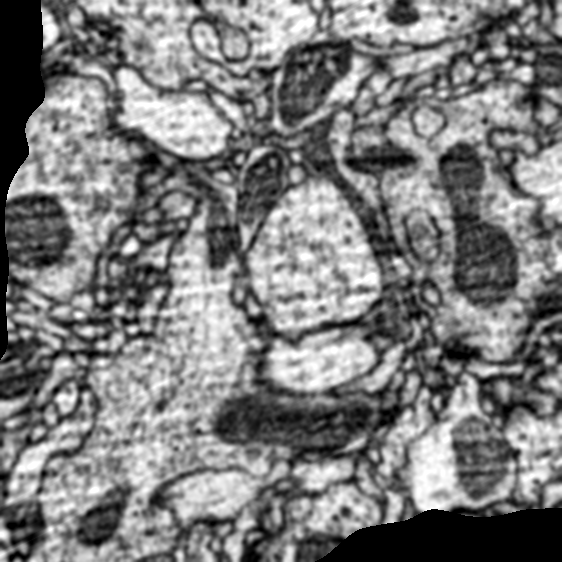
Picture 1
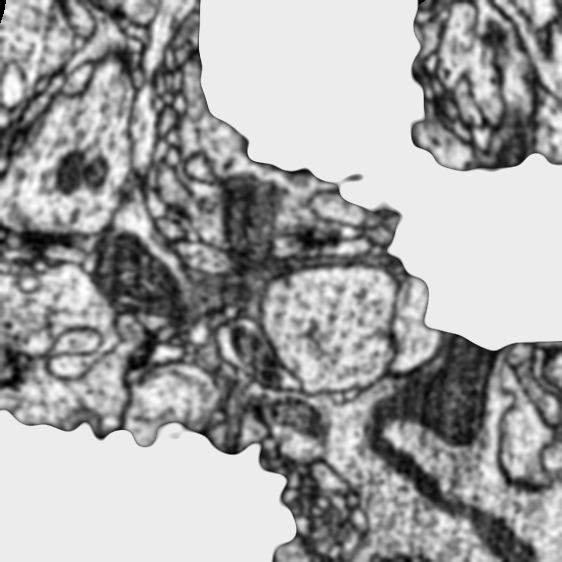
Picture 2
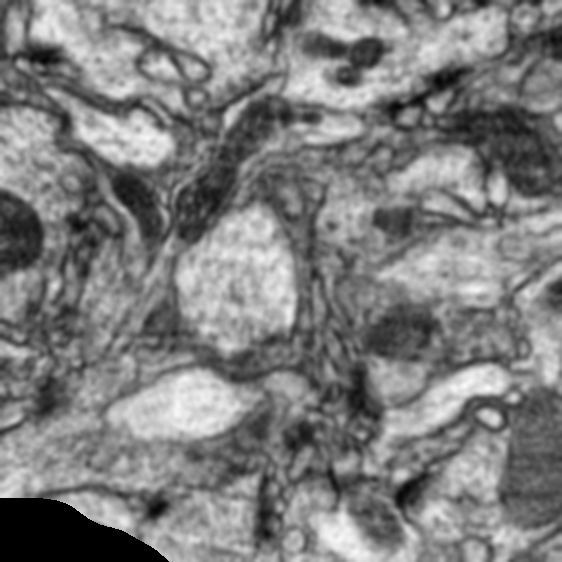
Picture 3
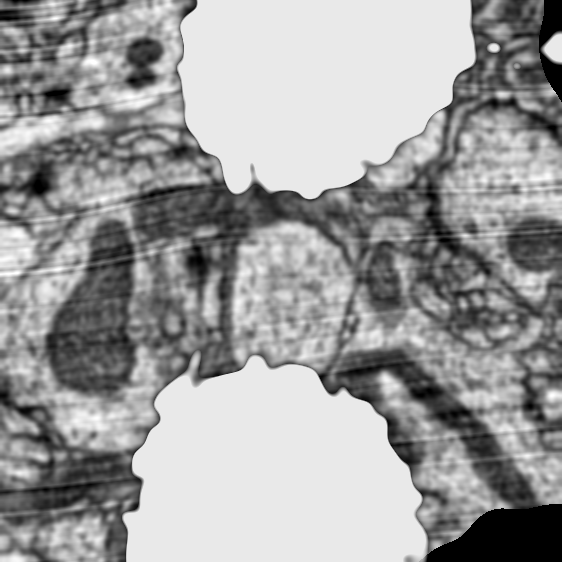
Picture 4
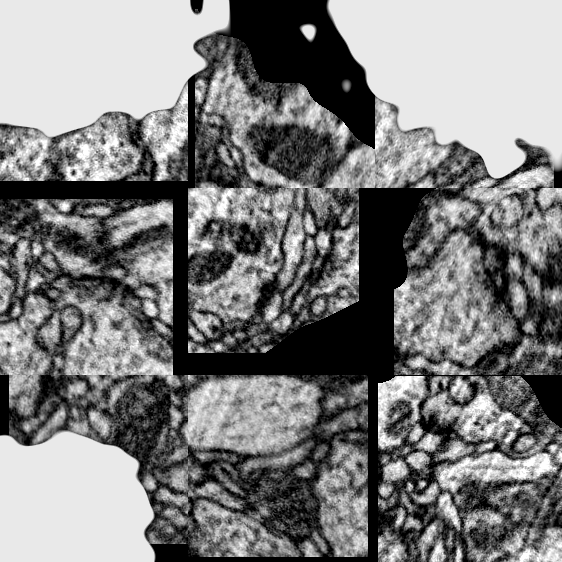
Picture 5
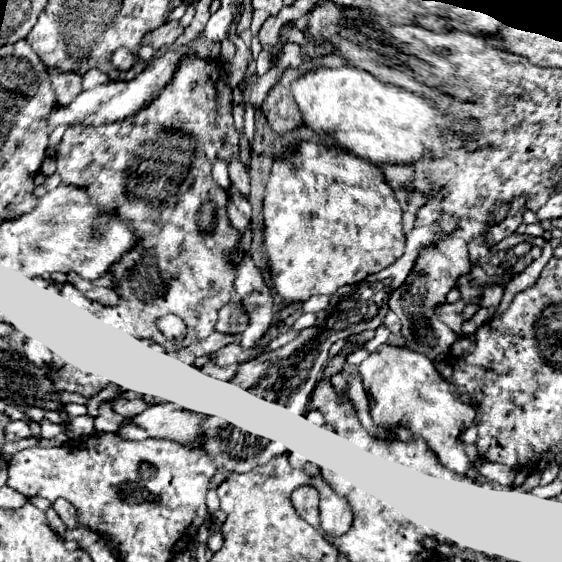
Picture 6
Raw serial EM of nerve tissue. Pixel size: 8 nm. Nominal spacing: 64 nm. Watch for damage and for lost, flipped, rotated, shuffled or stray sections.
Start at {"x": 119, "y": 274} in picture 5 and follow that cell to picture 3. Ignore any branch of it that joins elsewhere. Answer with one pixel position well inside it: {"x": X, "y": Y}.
{"x": 272, "y": 85}

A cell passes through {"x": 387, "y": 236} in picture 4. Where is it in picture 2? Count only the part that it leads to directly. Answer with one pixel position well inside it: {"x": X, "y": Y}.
{"x": 252, "y": 430}

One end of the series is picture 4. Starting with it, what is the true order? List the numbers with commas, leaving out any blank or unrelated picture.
4, 2, 1, 6, 3, 5

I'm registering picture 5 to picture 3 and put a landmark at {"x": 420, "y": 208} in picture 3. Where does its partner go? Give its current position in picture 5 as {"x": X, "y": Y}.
{"x": 34, "y": 436}

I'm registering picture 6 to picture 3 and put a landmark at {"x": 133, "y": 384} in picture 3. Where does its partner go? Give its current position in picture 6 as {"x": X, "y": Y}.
{"x": 466, "y": 166}

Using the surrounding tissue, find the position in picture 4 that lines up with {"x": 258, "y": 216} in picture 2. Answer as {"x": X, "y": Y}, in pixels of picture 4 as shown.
{"x": 175, "y": 215}

